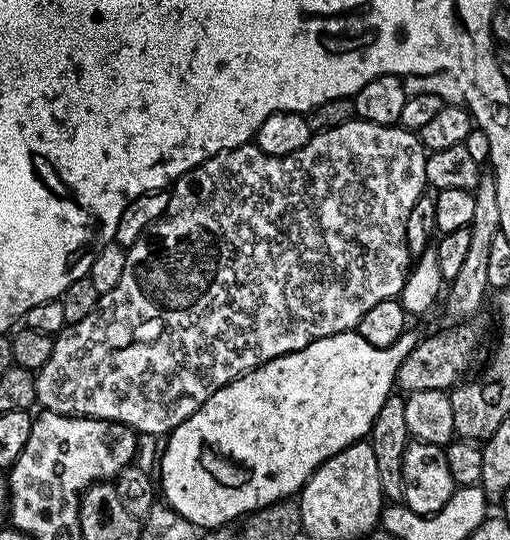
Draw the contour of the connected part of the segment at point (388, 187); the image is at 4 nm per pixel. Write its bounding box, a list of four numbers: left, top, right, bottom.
[36,121,427,436]

